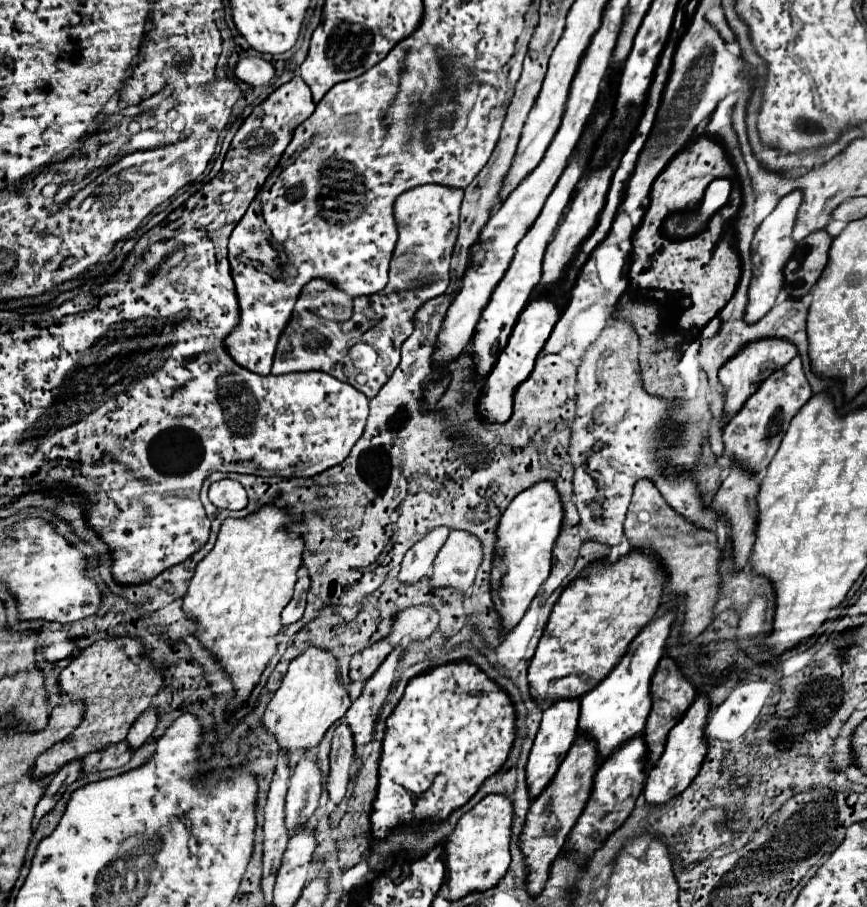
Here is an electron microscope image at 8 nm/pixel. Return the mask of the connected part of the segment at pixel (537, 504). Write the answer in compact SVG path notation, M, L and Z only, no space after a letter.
M536 483L522 495L516 495L508 509L502 513L496 529L496 547L490 571L492 601L500 617L502 633L512 631L520 623L540 585L548 579L550 555L558 539L560 525L562 503L558 499L558 491L554 491L554 483Z

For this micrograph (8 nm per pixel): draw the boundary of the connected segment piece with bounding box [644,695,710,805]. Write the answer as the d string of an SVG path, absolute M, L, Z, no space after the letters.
M700 695L690 705L690 709L682 717L682 721L670 731L668 741L666 741L666 749L664 749L660 761L650 769L650 773L646 777L644 797L646 797L648 803L654 803L654 805L668 803L676 795L680 795L692 783L692 779L698 775L700 765L702 765L702 761L706 757L706 749L708 749L708 743L702 739L702 729L706 725L708 713L710 713L710 703L708 703L706 695Z

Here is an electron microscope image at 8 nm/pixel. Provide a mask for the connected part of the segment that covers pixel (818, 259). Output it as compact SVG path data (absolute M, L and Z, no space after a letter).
M818 231L818 235L808 235L796 245L792 259L784 267L784 291L790 299L802 299L810 293L828 263L830 243L828 233Z

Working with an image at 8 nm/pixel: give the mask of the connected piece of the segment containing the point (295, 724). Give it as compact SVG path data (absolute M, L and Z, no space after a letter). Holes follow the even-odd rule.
M316 647L306 649L300 659L294 659L282 681L282 687L274 693L262 717L262 727L274 735L280 751L286 753L290 767L304 751L312 751L320 745L324 733L346 715L350 707L350 697L336 675L336 659L330 653L318 651ZM302 751L302 753L296 753Z

